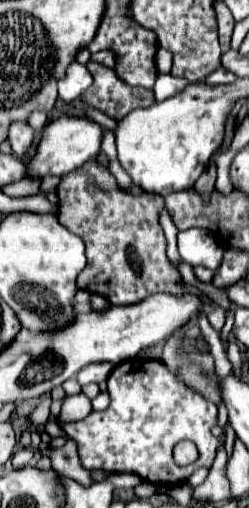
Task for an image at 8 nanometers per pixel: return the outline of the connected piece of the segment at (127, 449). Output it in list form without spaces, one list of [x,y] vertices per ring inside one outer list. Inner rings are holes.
[[[134,359],[116,365],[108,377],[108,393],[112,407],[64,427],[66,435],[78,443],[78,455],[86,469],[134,473],[148,483],[174,487],[186,483],[196,469],[212,467],[218,447],[218,439],[210,433],[216,425],[216,405],[180,381],[162,361]],[[182,439],[196,443],[199,452],[198,459],[186,467],[178,467],[172,459],[172,449]]]

